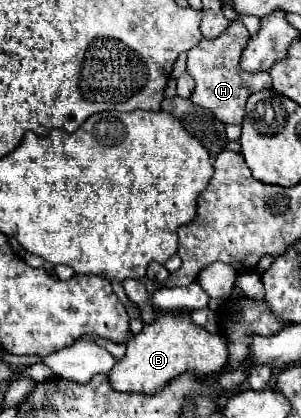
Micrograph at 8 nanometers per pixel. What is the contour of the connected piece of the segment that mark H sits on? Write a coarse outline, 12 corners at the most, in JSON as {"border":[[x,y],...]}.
{"border":[[236,19],[188,51],[190,99],[240,125],[246,99],[272,89],[240,69],[250,33]]}

